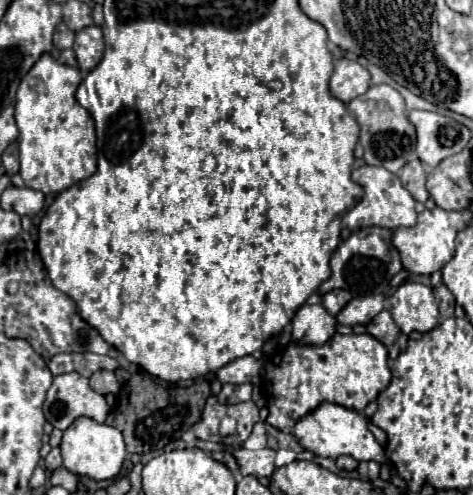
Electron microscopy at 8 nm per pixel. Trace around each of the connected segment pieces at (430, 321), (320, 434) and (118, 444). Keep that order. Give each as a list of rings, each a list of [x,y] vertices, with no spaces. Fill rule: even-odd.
[[[405,281],[389,297],[389,303],[393,321],[407,335],[411,331],[425,333],[439,323],[439,307],[433,297],[433,289],[423,283]]]
[[[321,403],[317,409],[299,419],[293,427],[293,437],[299,441],[303,449],[309,449],[319,457],[337,459],[339,455],[349,455],[357,461],[377,461],[377,463],[385,461],[383,447],[375,441],[373,433],[367,429],[365,415],[335,403]]]
[[[79,417],[77,421],[73,421],[73,425],[69,425],[63,431],[61,455],[63,455],[63,465],[79,477],[113,479],[121,471],[121,465],[125,461],[127,451],[125,451],[123,435],[119,429],[105,425],[105,423],[97,423],[89,417]]]

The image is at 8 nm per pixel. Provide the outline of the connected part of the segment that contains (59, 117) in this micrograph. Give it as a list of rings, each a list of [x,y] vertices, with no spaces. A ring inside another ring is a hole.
[[[43,55],[31,71],[23,77],[16,92],[15,119],[19,127],[19,161],[21,169],[19,175],[25,181],[25,187],[37,189],[43,193],[61,193],[73,183],[91,177],[97,171],[97,149],[95,149],[95,121],[87,109],[83,109],[77,99],[75,91],[81,83],[81,73],[75,67],[61,65],[51,55]]]

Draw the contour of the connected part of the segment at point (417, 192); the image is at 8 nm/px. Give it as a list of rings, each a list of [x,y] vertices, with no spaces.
[[[417,159],[409,161],[403,169],[401,169],[401,183],[405,185],[405,189],[417,199],[417,201],[425,201],[429,195],[427,195],[427,189],[425,189],[425,179],[427,179],[427,173],[423,169],[423,163],[419,163]]]

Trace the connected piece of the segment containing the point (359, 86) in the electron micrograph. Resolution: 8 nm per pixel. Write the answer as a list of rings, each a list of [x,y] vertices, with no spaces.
[[[343,57],[335,65],[335,73],[331,77],[329,87],[337,99],[341,99],[343,103],[349,103],[351,99],[363,95],[369,89],[369,83],[371,83],[369,71],[357,61]]]

